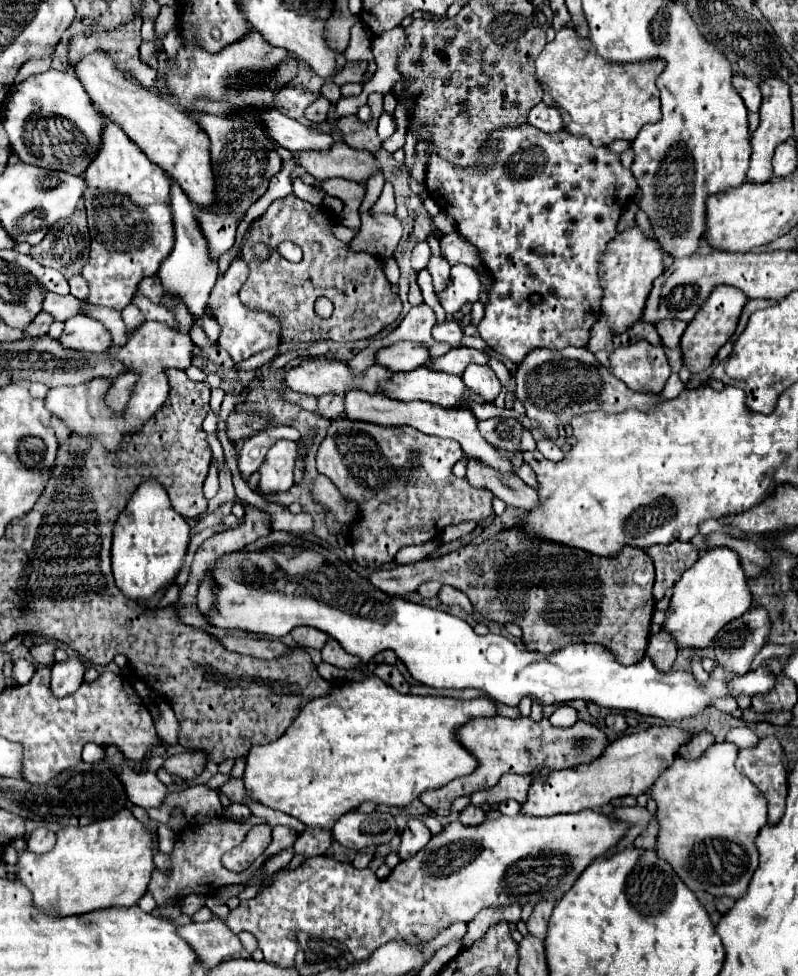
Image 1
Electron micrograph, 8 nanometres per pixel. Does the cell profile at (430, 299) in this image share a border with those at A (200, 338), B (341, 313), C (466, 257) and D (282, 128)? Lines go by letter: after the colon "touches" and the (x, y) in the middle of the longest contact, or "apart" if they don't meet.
A: apart
B: apart
C: apart
D: apart

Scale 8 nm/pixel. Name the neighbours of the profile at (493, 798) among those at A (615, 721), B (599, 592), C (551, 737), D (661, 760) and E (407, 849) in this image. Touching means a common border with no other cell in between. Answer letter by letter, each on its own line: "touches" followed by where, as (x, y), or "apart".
A: apart
B: apart
C: touches (499, 779)
D: touches (527, 791)
E: apart

